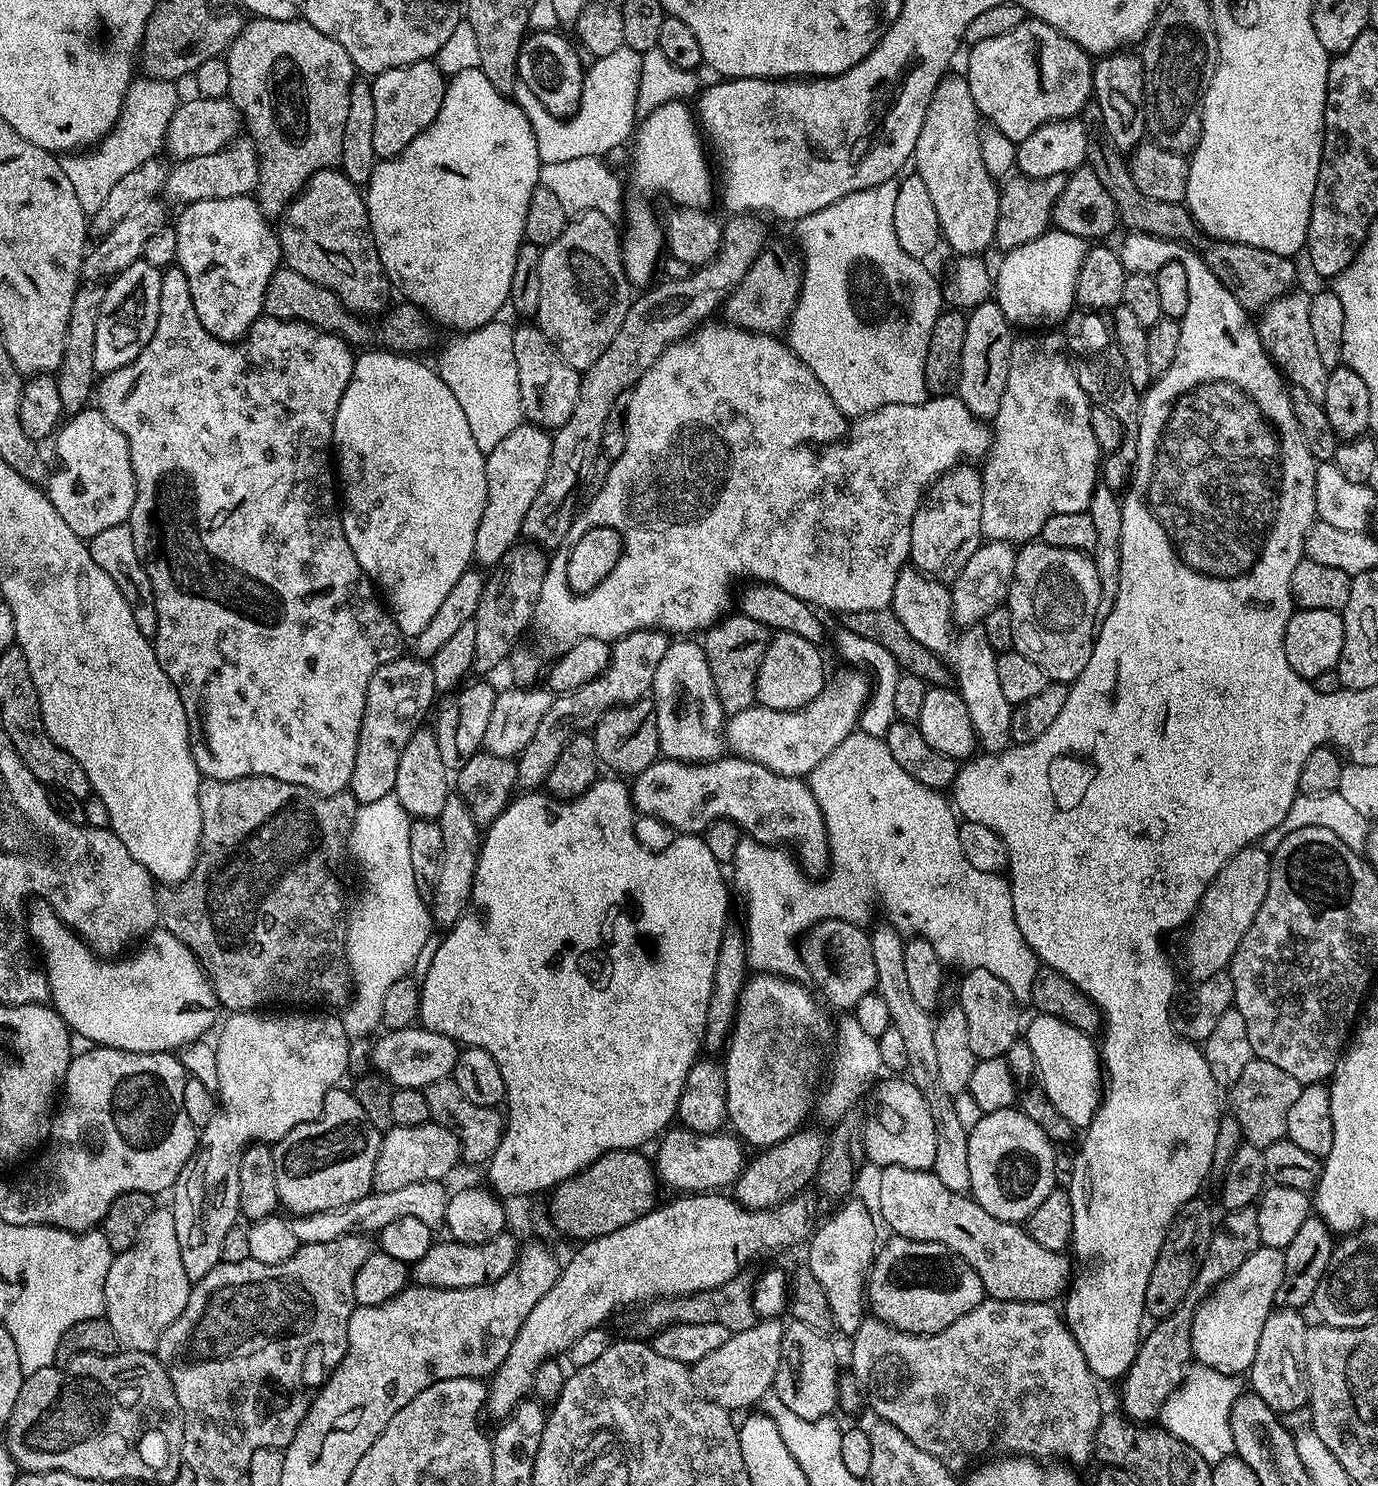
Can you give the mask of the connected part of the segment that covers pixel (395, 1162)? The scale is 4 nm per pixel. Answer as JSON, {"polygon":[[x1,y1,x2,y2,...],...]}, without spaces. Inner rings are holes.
{"polygon":[[429,1122,422,1126,395,1125,383,1133,380,1142,380,1153,376,1159,376,1174,374,1184,379,1191,399,1190,402,1186,413,1185,414,1182,426,1182,427,1180,443,1181,456,1168,456,1163,461,1163,462,1145,460,1137,443,1124]]}

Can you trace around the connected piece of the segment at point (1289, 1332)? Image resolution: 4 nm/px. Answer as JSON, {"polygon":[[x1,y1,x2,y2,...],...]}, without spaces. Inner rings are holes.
{"polygon":[[1277,1307,1266,1318,1266,1326,1262,1326,1262,1338,1258,1338,1258,1350,1250,1369,1251,1391,1278,1414,1296,1412,1310,1400,1308,1377,1304,1371,1309,1325,1304,1324,1304,1315,1303,1311,1294,1308]]}

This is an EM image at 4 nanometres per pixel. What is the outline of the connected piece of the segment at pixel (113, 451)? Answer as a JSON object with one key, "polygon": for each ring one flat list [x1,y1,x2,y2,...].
{"polygon":[[85,406,63,421,55,440,56,465,53,468,51,465,47,473,46,494,54,510,62,514,62,522,66,522,66,526,70,526,70,530,74,530,74,534,78,534,85,542,91,540,94,534,102,534,102,530,107,530,109,526,127,524,136,497,136,479,130,462,128,439,118,430,114,430,110,422,106,422,99,408]]}

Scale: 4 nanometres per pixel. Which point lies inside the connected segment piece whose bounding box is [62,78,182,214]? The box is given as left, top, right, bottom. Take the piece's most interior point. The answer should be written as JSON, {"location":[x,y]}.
{"location":[138,135]}

